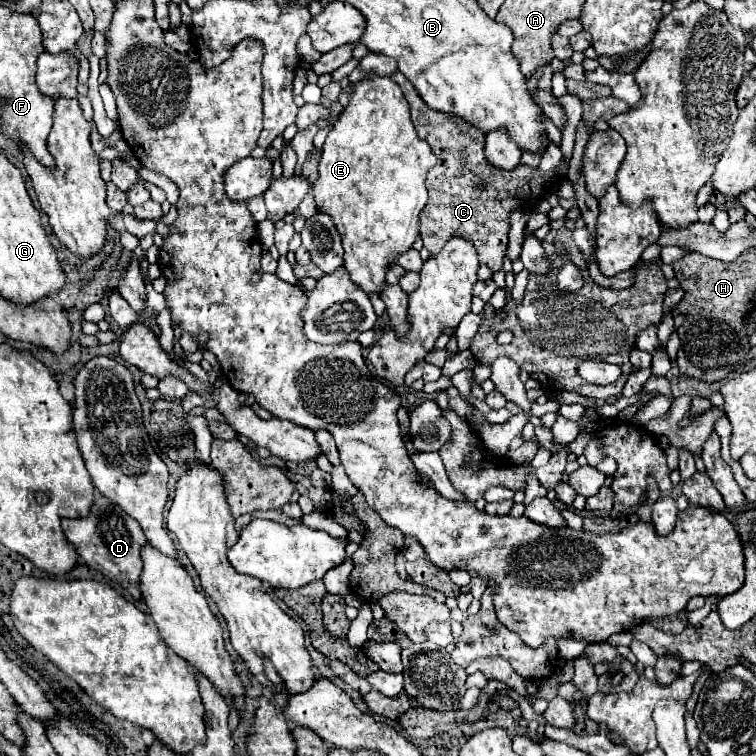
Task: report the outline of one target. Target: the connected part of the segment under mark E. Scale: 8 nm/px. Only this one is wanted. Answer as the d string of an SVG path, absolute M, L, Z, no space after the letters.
M366 72L366 76L352 86L350 104L338 116L334 128L330 130L318 164L318 180L312 186L318 210L330 214L342 236L344 246L344 266L350 278L366 292L380 292L384 284L384 272L392 260L406 252L418 236L418 216L428 202L426 174L436 158L430 146L418 138L414 124L410 120L408 102L396 82L388 76L380 78L376 72Z

